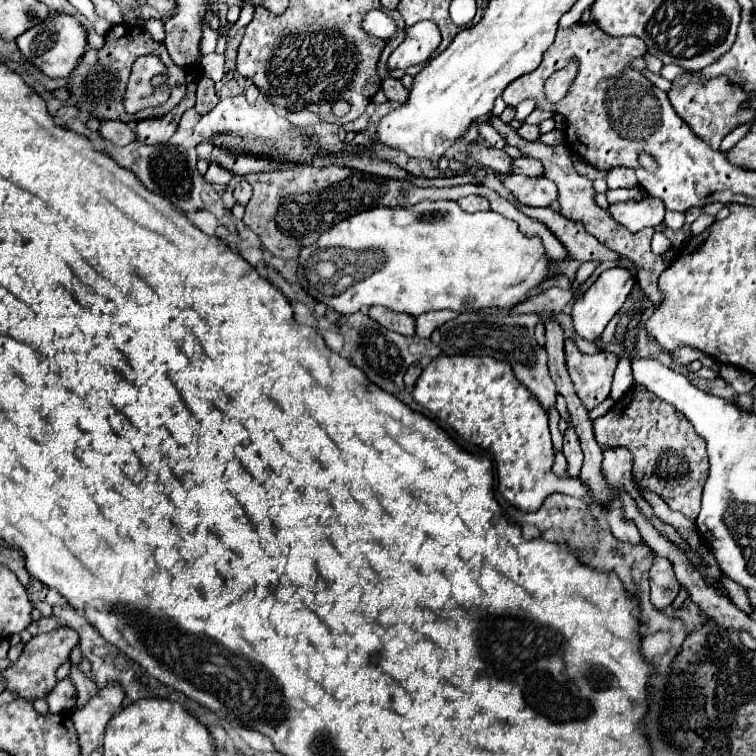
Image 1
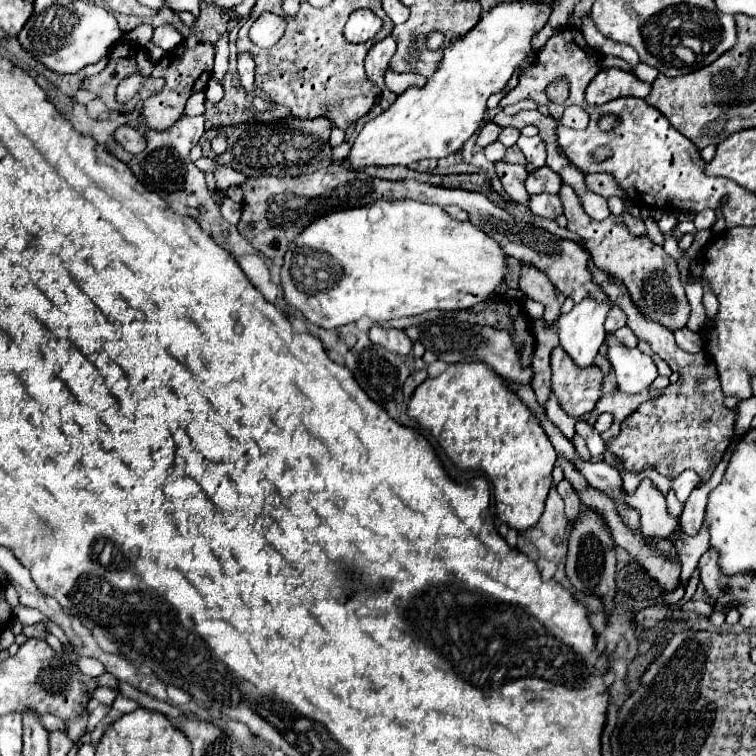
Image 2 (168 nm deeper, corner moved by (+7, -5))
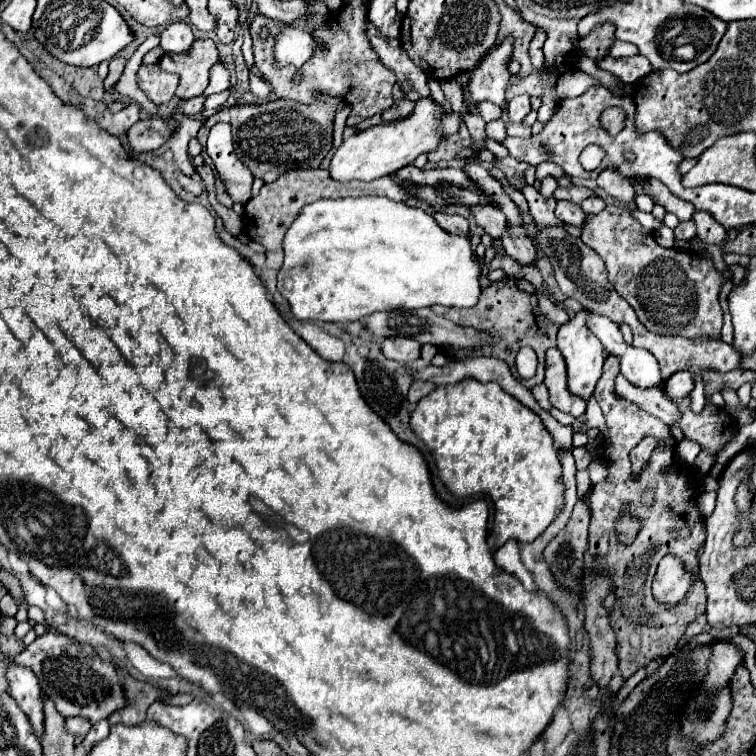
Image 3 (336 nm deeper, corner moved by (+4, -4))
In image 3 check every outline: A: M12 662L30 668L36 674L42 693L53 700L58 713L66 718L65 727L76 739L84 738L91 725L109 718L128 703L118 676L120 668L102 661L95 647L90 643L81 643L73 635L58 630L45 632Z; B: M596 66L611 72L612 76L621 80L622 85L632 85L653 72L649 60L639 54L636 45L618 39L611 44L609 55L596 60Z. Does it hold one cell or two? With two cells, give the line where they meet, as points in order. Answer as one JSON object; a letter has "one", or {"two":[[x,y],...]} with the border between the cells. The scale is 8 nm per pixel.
{"A":{"two":[[66,719],[69,716],[81,716],[91,724]]},"B":{"two":[[638,54],[621,57],[609,55]]}}

